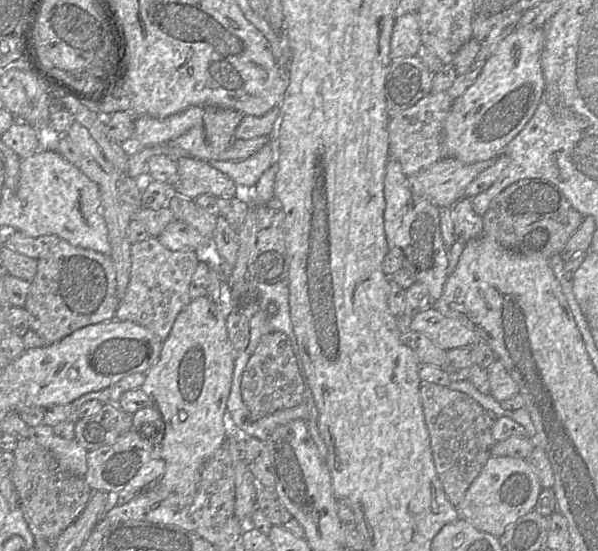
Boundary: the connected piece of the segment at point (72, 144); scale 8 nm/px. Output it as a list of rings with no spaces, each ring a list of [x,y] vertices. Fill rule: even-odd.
[[[77,121],[72,124],[67,132],[61,134],[57,151],[99,188],[101,211],[108,228],[108,238],[111,245],[110,256],[116,271],[116,296],[120,301],[124,297],[130,281],[132,263],[132,244],[128,240],[127,230],[130,222],[134,220],[134,214],[141,208],[141,195],[151,182],[151,177],[149,174],[139,175],[135,180],[117,170],[105,159],[100,147],[89,131]]]

